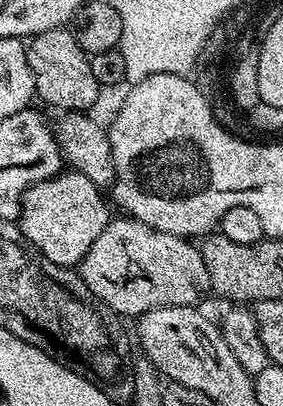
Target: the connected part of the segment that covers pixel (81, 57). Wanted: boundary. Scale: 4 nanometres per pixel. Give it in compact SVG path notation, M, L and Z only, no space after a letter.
M67 26L33 35L26 47L28 64L36 78L36 95L44 103L57 107L60 113L91 112L100 99L101 85L94 79L88 54L78 45Z

